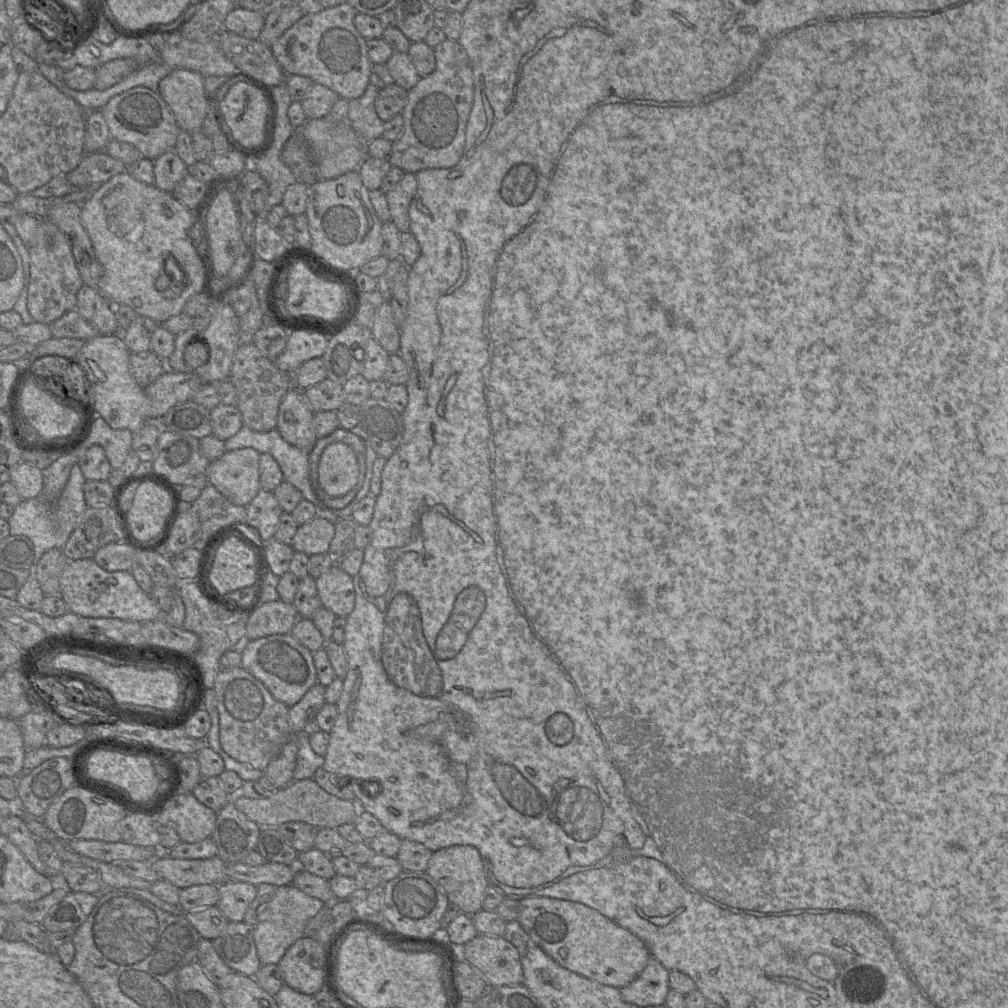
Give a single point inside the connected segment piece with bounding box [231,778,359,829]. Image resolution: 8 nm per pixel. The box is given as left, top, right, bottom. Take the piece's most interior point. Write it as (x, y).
(305, 801)

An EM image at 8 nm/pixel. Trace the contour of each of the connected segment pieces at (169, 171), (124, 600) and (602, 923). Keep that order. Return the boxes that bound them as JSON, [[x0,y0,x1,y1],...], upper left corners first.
[[153,150,188,193],[59,558,162,622],[518,897,651,988]]

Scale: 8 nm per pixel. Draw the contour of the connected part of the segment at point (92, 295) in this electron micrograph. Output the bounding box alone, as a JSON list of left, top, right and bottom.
[76,285,119,335]

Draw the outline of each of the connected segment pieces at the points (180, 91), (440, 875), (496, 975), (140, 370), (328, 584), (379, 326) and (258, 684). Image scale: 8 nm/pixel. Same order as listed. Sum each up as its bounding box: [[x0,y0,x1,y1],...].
[[158,69,208,133],[426,845,489,916],[464,934,524,987],[129,349,167,388],[316,564,355,618],[370,301,400,353],[213,667,295,771]]

